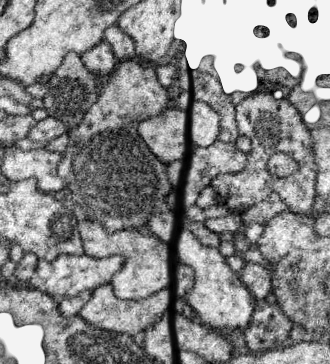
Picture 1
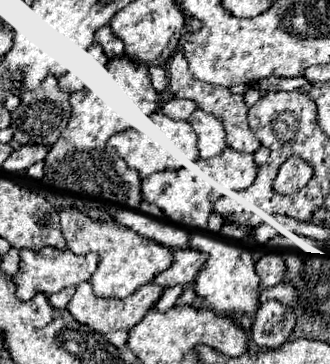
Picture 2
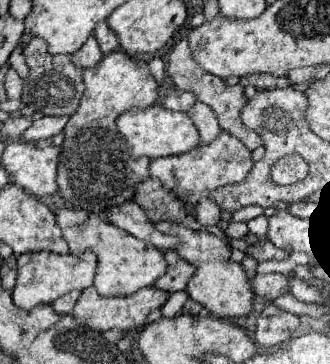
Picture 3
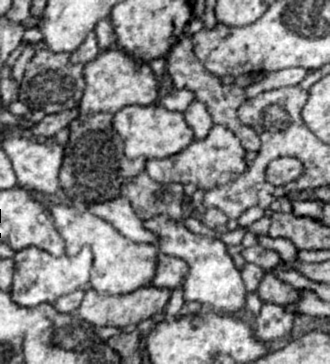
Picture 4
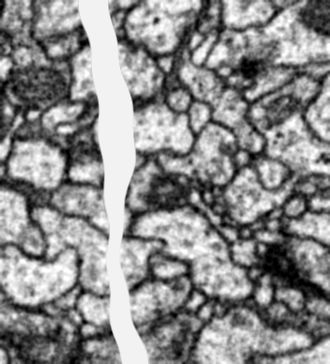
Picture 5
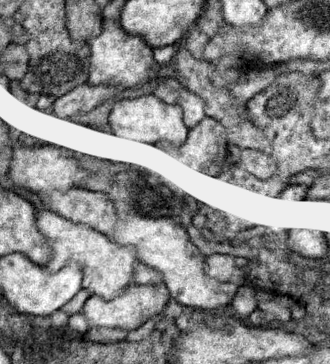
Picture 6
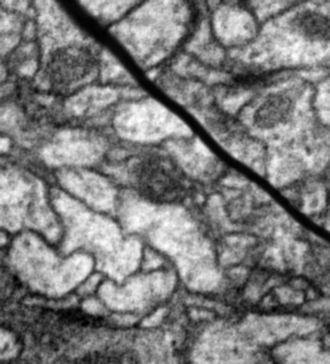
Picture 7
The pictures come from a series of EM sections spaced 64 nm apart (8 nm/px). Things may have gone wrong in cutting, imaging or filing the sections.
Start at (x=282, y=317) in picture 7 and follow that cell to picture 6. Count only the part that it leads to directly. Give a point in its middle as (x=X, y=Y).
(x=216, y=357)

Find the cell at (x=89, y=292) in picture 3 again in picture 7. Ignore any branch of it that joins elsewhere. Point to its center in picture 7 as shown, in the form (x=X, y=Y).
(x=141, y=289)

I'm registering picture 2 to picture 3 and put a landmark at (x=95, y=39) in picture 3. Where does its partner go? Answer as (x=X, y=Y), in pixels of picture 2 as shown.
(x=98, y=42)

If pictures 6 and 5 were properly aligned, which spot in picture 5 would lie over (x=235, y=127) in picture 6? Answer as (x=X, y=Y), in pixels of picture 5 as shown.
(x=237, y=132)

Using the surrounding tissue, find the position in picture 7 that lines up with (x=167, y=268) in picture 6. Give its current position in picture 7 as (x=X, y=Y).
(x=179, y=253)

